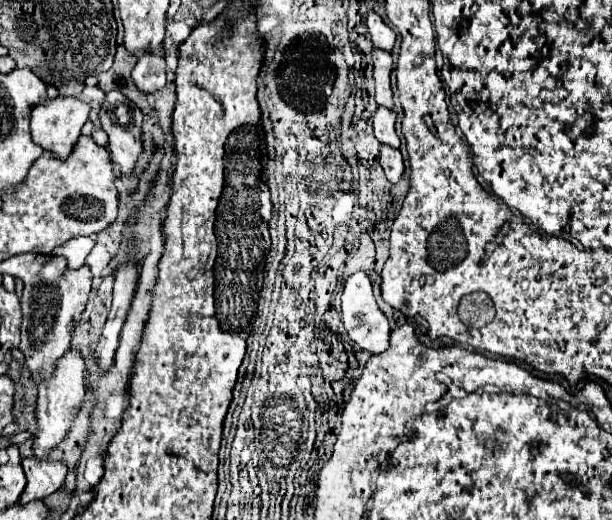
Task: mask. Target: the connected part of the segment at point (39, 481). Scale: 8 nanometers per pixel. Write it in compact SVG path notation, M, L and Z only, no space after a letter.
M25 458L23 470L27 476L27 486L19 498L19 504L33 500L43 500L63 486L67 466L63 462L49 462L37 458Z

